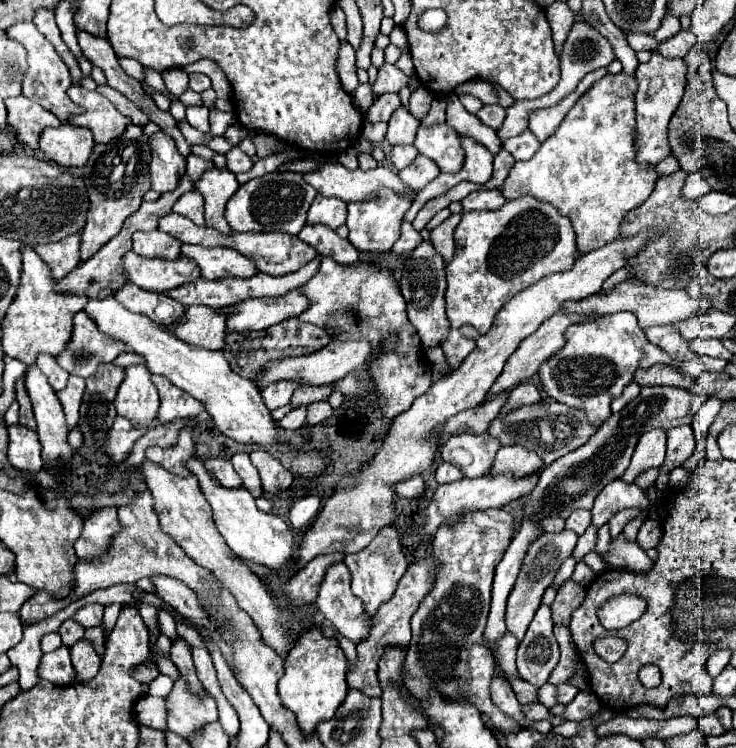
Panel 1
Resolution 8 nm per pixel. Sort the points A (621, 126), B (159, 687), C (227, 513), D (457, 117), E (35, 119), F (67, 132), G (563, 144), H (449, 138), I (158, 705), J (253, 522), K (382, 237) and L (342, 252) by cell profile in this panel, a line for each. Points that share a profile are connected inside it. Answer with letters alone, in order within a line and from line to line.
A G
B
C J
D
E
F
H
I
K
L

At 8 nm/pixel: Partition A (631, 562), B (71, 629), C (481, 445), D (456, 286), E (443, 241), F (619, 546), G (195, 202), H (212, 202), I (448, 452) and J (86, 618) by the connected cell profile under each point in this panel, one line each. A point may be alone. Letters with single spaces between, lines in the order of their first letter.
A F
B
C I
D
E
G
H
J

